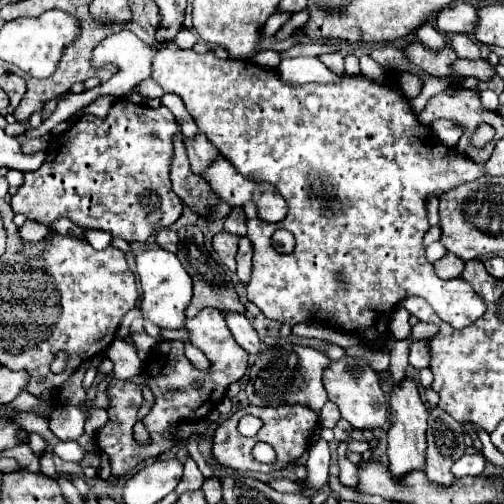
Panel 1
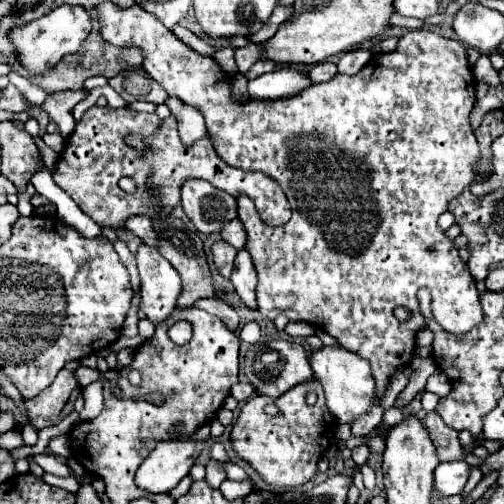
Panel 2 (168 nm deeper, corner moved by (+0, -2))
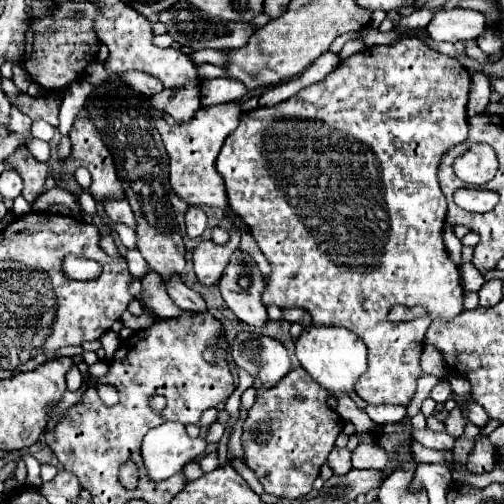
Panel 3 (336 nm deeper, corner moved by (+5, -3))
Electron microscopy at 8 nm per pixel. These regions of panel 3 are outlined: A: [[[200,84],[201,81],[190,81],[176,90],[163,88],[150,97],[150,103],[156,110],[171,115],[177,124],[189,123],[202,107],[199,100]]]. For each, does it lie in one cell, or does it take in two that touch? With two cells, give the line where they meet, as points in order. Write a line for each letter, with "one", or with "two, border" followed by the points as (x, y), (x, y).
A: one

